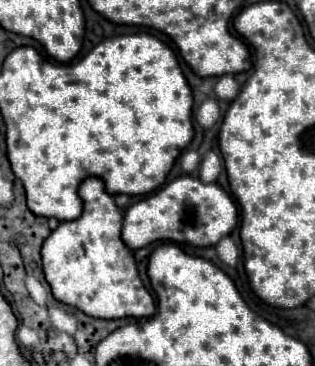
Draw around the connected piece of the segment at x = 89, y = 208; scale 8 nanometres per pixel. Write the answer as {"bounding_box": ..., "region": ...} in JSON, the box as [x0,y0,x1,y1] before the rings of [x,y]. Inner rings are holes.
{"bounding_box":[42,177,156,319],"region":[[[98,177],[84,179],[78,191],[84,199],[84,211],[74,221],[62,221],[56,231],[52,231],[44,245],[42,245],[42,267],[46,281],[52,287],[52,293],[58,301],[72,305],[86,315],[100,317],[100,319],[122,319],[122,317],[150,317],[156,313],[156,303],[150,291],[144,287],[136,259],[132,249],[126,247],[122,241],[120,229],[122,229],[122,209],[116,205],[114,195],[110,195]]]}

